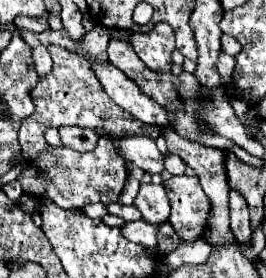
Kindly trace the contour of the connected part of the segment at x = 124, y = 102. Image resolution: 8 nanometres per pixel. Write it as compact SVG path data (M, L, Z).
M91 61L91 69L101 81L105 93L129 115L147 125L161 127L169 123L165 117L165 109L161 109L161 105L153 105L153 101L145 97L145 93L141 93L137 83L131 81L111 61Z

